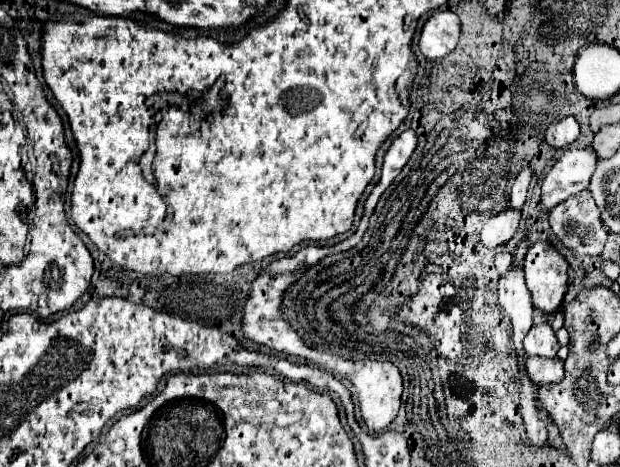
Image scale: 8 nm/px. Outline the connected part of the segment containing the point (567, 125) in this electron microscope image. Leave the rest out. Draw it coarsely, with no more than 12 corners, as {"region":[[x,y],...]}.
{"region":[[574,116],[548,126],[546,142],[564,148],[580,136]]}

